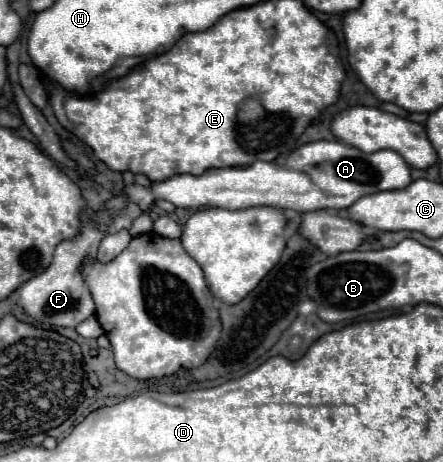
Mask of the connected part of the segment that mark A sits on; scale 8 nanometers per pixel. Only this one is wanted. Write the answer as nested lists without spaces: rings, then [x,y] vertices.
[[[315,141],[305,143],[295,149],[283,165],[271,161],[255,161],[249,167],[227,167],[227,169],[207,169],[203,175],[175,175],[167,181],[153,183],[149,189],[141,185],[127,187],[127,195],[133,203],[147,211],[157,199],[167,199],[177,207],[223,207],[223,209],[247,209],[257,205],[295,209],[295,211],[315,211],[315,209],[345,209],[357,199],[387,191],[403,189],[411,183],[409,165],[395,151],[363,153],[341,141]]]

